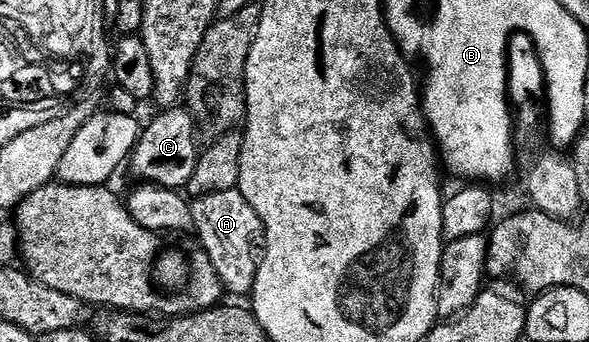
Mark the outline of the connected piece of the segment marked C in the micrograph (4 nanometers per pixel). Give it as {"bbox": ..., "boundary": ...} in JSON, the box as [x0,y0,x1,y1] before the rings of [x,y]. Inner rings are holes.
{"bbox":[130,105,198,189],"boundary":[[[184,105],[169,107],[156,114],[160,115],[154,116],[140,132],[140,140],[130,156],[130,168],[144,183],[173,189],[187,188],[190,177],[194,177],[198,158],[196,122]]]}

